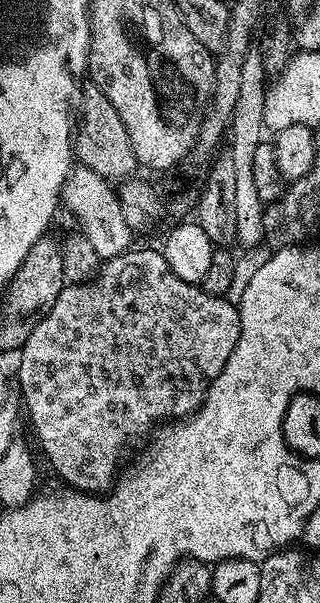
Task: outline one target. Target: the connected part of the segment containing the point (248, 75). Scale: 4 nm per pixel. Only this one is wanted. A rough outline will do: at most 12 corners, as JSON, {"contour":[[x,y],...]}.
{"contour":[[251,46],[230,119],[236,243],[263,246],[266,207],[252,161],[264,142],[268,76]]}

